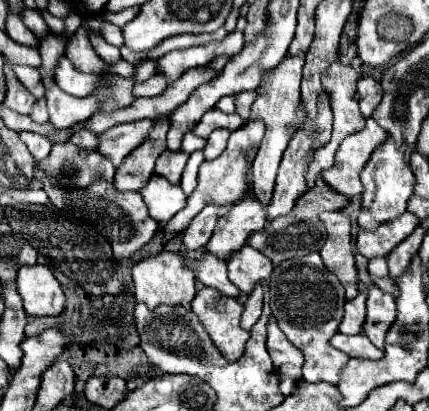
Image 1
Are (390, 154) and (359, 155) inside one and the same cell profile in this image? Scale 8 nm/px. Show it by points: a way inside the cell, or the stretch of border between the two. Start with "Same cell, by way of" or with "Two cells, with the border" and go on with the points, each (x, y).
Two cells, with the border (362, 196), (365, 189), (360, 173), (365, 164), (368, 164), (368, 161), (372, 158), (373, 152), (376, 152), (377, 148), (383, 146), (389, 136)

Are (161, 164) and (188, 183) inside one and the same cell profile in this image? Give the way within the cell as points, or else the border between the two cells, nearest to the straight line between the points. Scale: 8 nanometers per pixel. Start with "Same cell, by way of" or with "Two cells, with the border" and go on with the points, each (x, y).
Two cells, with the border (179, 185), (182, 173), (185, 169), (185, 164), (188, 162), (189, 159), (189, 154)

